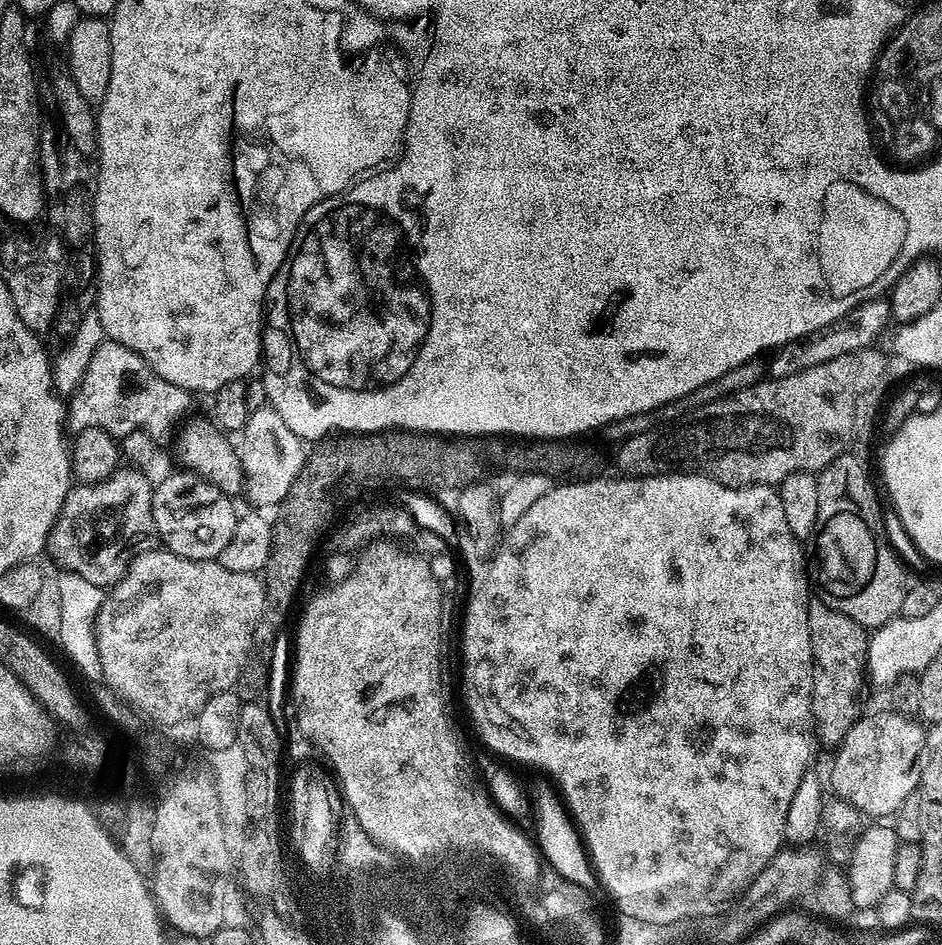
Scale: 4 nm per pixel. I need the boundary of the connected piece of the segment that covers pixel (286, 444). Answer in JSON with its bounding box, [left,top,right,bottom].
[238,406,306,506]

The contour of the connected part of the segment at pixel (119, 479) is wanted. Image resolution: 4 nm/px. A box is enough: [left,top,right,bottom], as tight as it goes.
[47,466,158,587]

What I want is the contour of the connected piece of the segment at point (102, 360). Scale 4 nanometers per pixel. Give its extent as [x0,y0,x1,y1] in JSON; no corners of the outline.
[66,338,192,446]

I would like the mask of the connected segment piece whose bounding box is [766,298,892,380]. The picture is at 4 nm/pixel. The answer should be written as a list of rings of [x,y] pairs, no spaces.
[[[877,298],[862,302],[854,310],[850,310],[842,318],[835,320],[830,326],[818,332],[812,332],[803,340],[795,340],[775,349],[771,357],[773,360],[768,364],[767,375],[784,380],[788,376],[810,370],[812,366],[822,366],[822,362],[830,362],[830,358],[838,358],[838,354],[850,354],[854,350],[870,348],[884,336],[882,335],[884,327],[890,324],[891,314],[892,306],[887,299]]]

